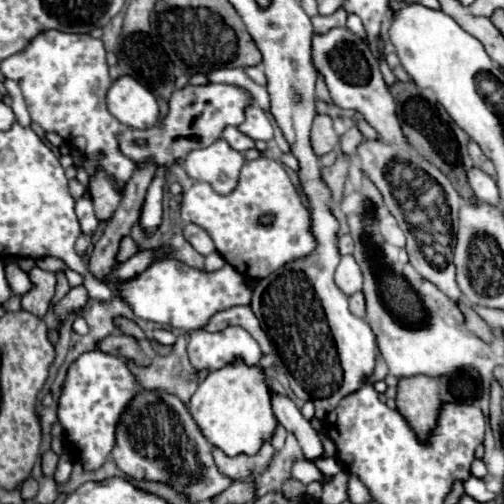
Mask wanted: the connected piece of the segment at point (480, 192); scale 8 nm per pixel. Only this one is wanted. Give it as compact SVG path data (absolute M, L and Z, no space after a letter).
M473 167L467 171L467 179L469 179L469 185L475 193L475 197L481 201L481 203L489 203L489 205L499 205L499 191L497 191L497 183L491 175L483 173L481 169Z

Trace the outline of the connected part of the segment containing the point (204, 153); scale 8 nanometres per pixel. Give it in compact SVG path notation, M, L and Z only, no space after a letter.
M217 139L213 145L189 153L183 167L191 179L211 183L217 193L227 195L235 189L243 163L243 153L231 149L225 139Z

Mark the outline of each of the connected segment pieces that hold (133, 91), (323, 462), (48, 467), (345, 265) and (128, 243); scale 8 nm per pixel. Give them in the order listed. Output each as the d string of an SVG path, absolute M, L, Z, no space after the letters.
M129 75L111 83L107 91L107 107L113 117L133 129L153 127L159 119L159 105L153 93Z
M337 455L328 458L315 459L313 462L325 477L332 477L339 473L339 471L341 472L344 470L343 464L341 462L339 466Z
M51 449L43 453L43 457L41 457L41 469L43 469L45 477L53 477L53 473L57 469L57 461L59 461L59 457Z
M345 255L341 257L341 263L337 267L337 287L345 293L345 295L353 295L357 291L361 291L363 287L363 273L359 269L359 265L355 263L353 255Z
M123 237L121 239L121 247L119 247L119 253L117 253L117 263L123 263L127 261L131 255L137 253L137 243L131 239L131 237Z

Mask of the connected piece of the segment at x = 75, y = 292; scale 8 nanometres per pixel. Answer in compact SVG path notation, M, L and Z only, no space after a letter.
M81 285L81 287L73 287L59 303L53 305L53 313L59 321L65 321L67 315L75 309L81 309L83 305L87 303L87 289Z

